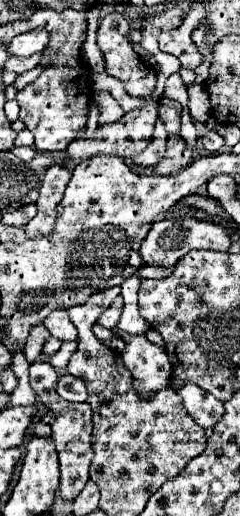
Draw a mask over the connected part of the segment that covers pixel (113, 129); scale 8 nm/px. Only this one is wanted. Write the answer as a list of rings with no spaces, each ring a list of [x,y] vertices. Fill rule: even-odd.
[[[147,104],[139,110],[131,110],[119,122],[100,125],[93,138],[73,140],[73,144],[69,144],[69,148],[67,148],[67,154],[69,154],[69,158],[75,158],[75,160],[91,158],[95,154],[117,154],[119,158],[137,156],[151,142],[155,120],[157,120],[157,104]]]

